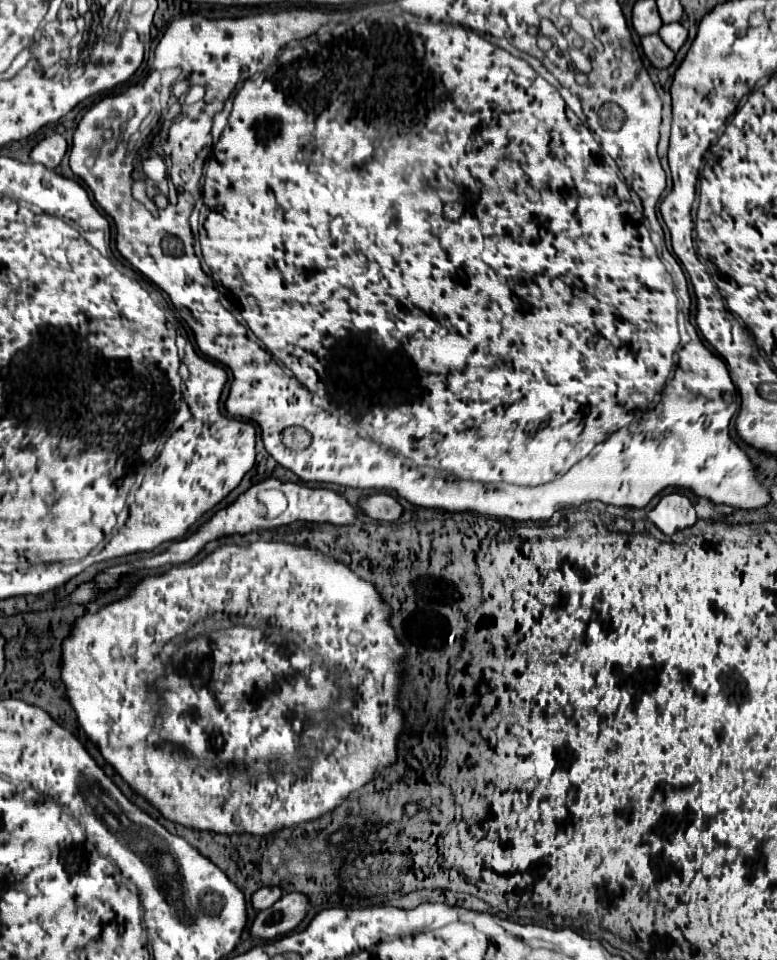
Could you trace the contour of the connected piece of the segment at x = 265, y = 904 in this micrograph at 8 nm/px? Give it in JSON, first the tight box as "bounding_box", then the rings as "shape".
{"bounding_box":[253,887,283,911],"shape":[[[263,887],[253,893],[253,907],[257,911],[269,909],[273,903],[277,903],[281,899],[281,895],[283,895],[283,891],[279,887]]]}

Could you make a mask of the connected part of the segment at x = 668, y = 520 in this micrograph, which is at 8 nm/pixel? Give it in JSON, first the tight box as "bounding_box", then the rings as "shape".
{"bounding_box":[647,493,697,535],"shape":[[[669,493],[661,497],[657,507],[647,515],[651,523],[655,523],[665,535],[673,535],[681,529],[693,527],[697,523],[697,513],[689,497],[681,493]]]}

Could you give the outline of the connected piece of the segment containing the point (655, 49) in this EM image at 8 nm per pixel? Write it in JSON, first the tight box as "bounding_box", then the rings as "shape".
{"bounding_box":[641,35,675,69],"shape":[[[649,35],[649,37],[641,37],[641,47],[643,47],[643,53],[645,57],[651,61],[653,67],[657,69],[667,69],[673,59],[675,59],[675,53],[661,41],[659,35]]]}

